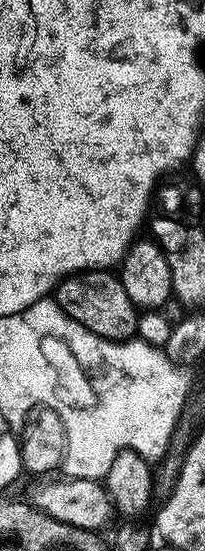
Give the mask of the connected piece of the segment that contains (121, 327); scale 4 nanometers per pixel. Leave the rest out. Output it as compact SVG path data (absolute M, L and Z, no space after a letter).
M83 270L63 278L55 286L54 300L70 318L88 328L97 337L110 341L126 341L137 334L139 310L128 298L121 278L111 270Z

